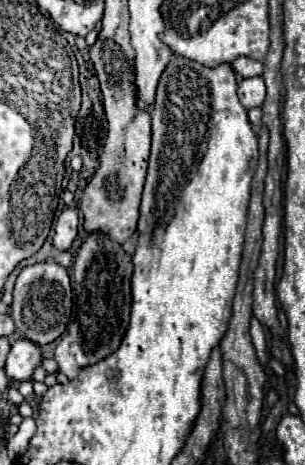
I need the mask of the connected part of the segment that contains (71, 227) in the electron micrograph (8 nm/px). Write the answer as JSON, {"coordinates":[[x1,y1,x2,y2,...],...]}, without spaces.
{"coordinates":[[75,208,63,210,61,216,57,218,55,236,53,236,53,244,55,244,57,250,69,250,69,246,77,238,77,226,79,226,77,210]]}

